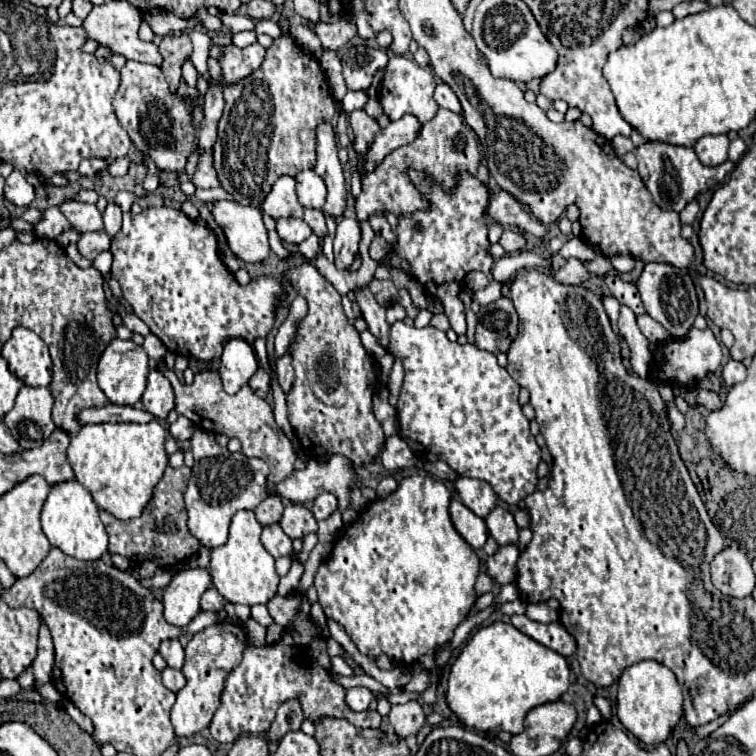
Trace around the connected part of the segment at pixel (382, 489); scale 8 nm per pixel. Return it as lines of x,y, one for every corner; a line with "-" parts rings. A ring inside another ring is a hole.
385,477
376,488
377,496
379,498
387,497
392,491
396,490
396,487
398,487
398,482
393,477

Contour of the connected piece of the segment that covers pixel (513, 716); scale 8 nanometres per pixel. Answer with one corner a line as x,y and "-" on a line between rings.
512,623
480,627
450,665
446,703
454,715
478,731
522,733
526,713
542,703
558,701
568,689
566,659
518,631

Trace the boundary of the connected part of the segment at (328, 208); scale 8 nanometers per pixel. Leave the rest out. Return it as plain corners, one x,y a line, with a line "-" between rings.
322,123
316,129
316,139
318,139
318,161
314,171
324,179
328,187
328,197
324,205
324,213
338,219
346,207
346,179
344,179
344,169
338,161
338,149
334,143
334,129
330,123

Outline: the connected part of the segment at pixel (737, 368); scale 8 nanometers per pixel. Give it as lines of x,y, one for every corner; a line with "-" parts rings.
728,359
728,363
722,367
722,377
724,377
724,383
728,387
744,381
746,379
746,367
744,367
744,363
736,361
736,359

